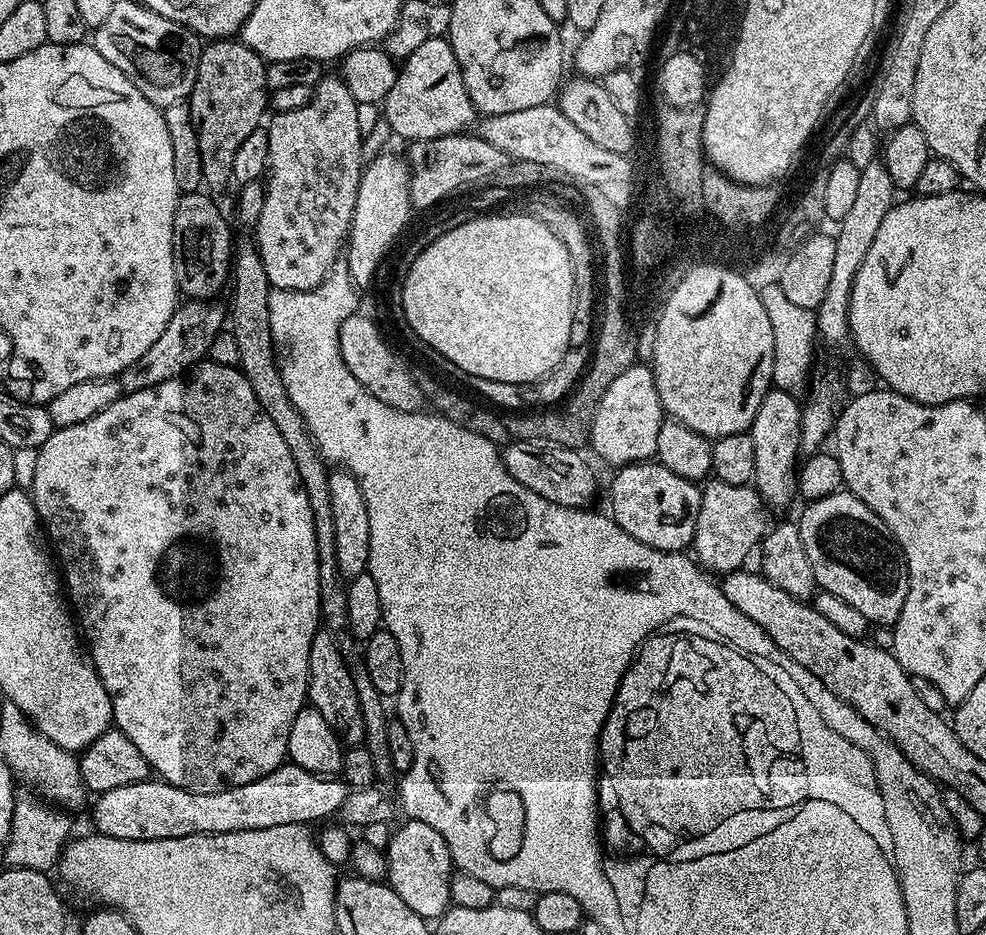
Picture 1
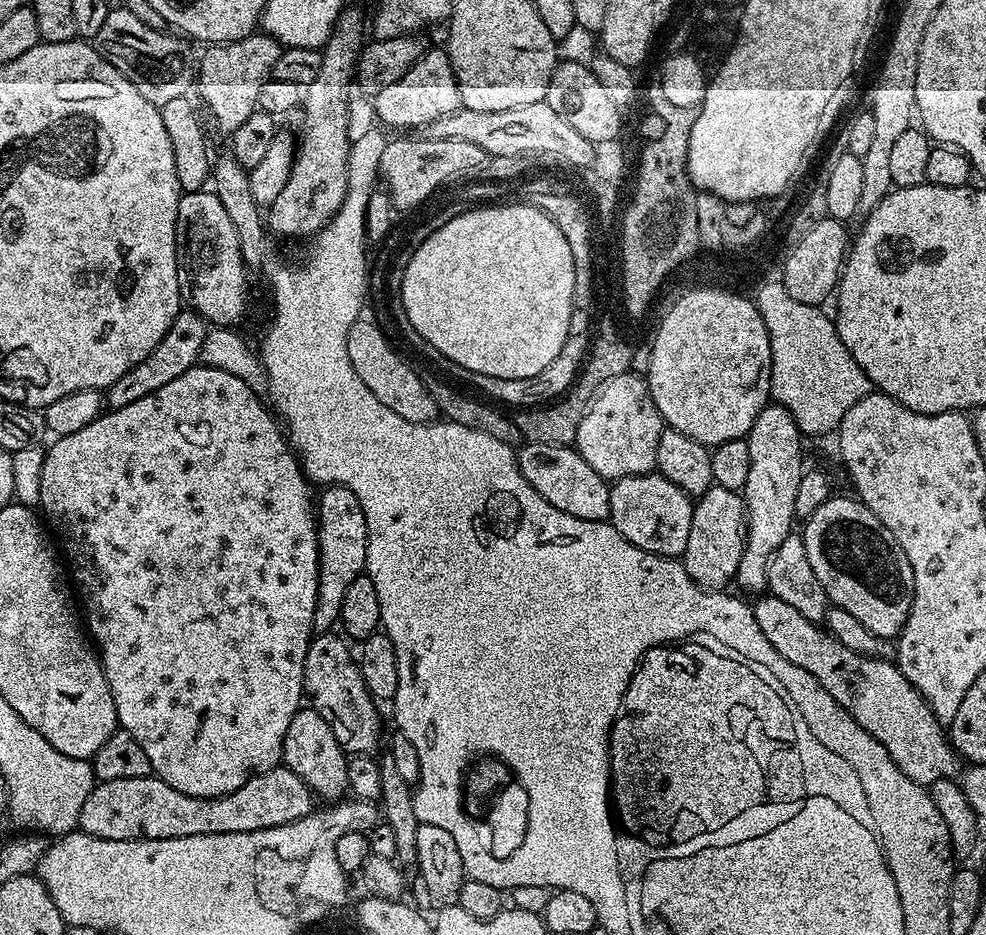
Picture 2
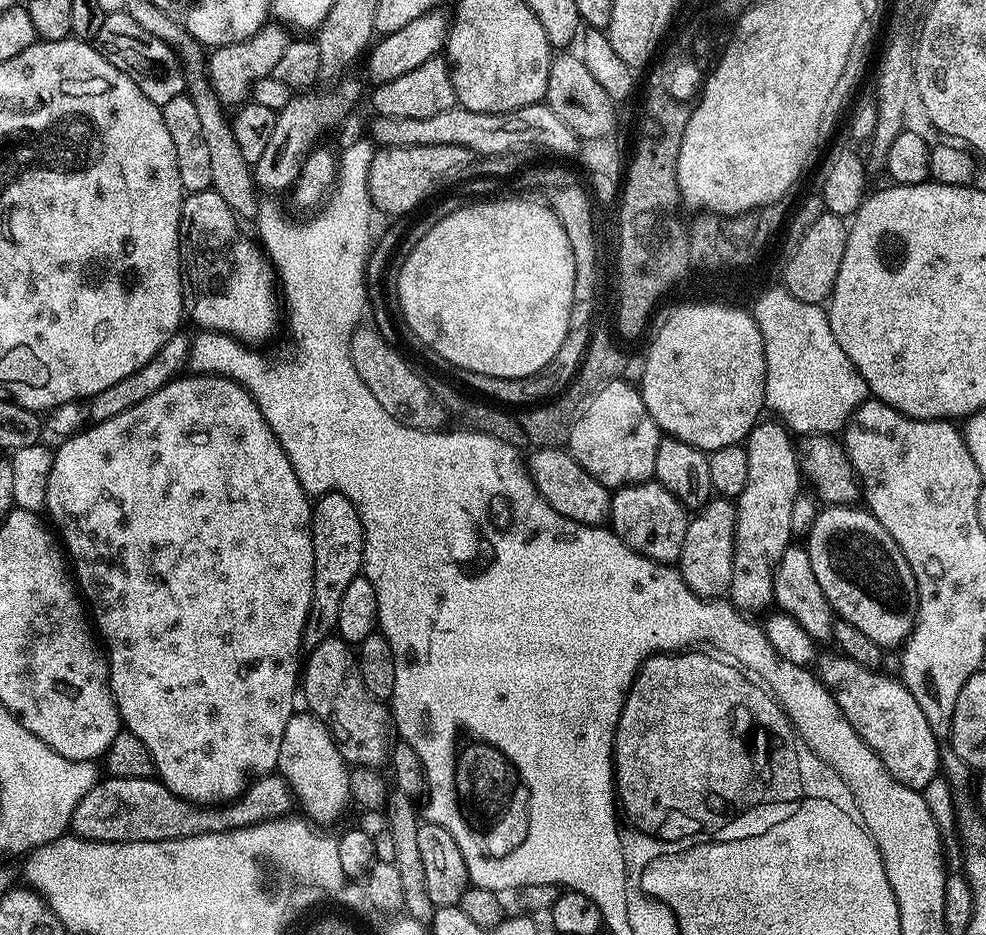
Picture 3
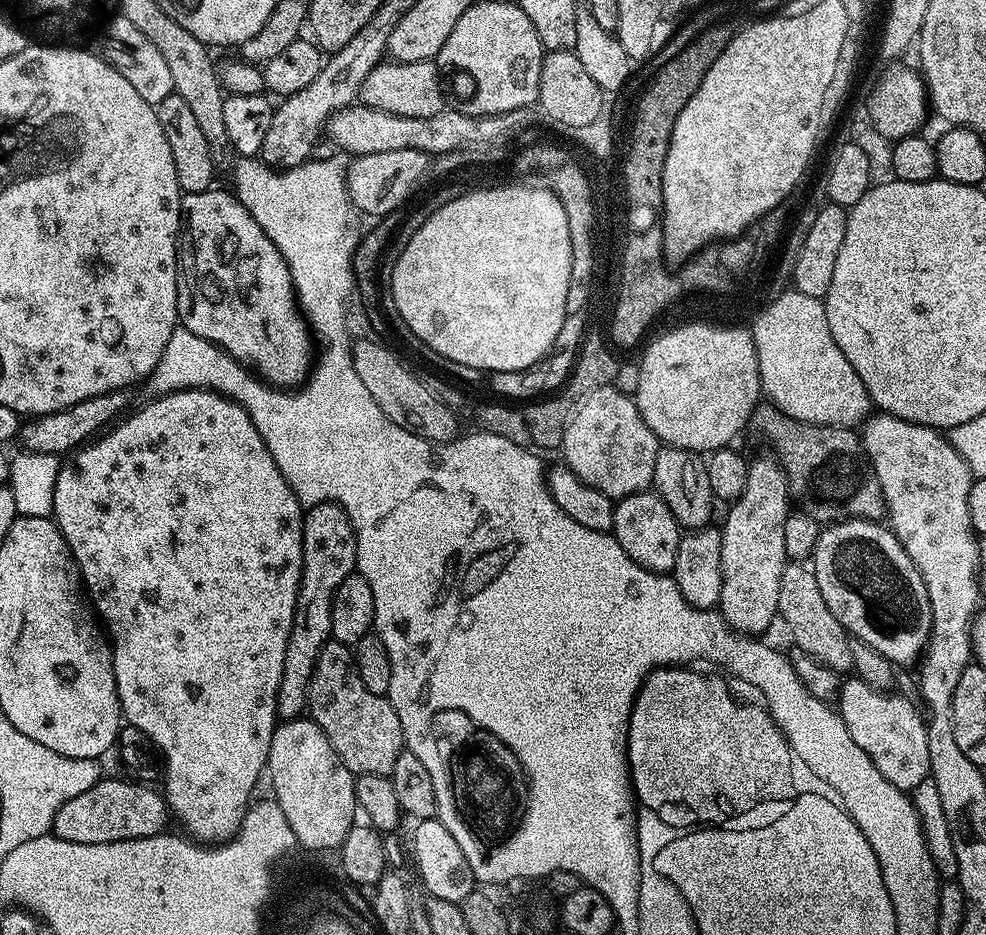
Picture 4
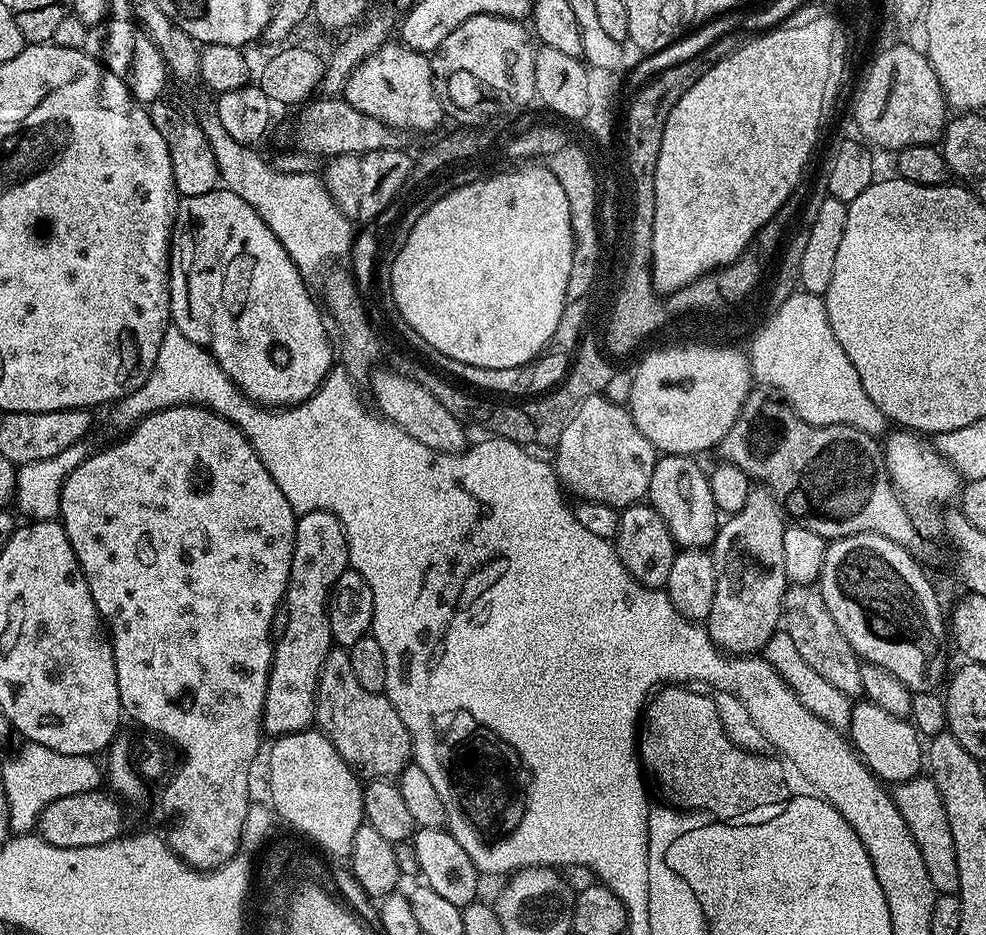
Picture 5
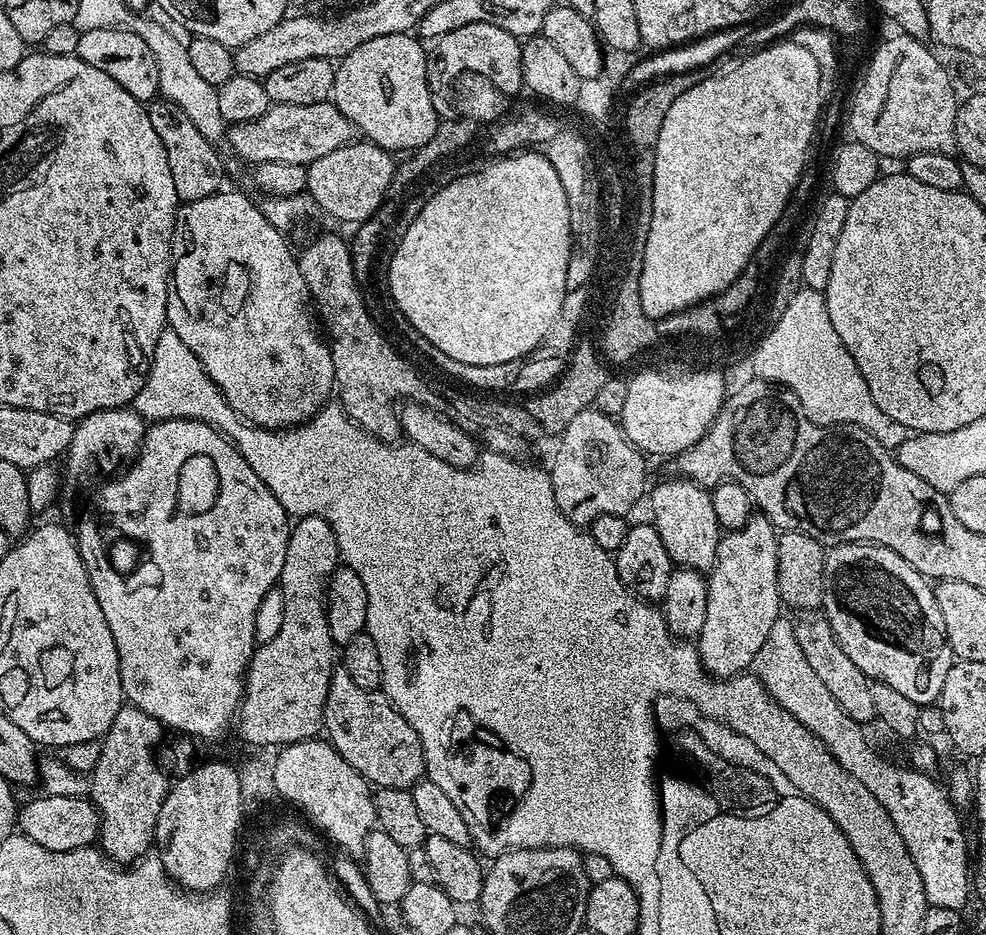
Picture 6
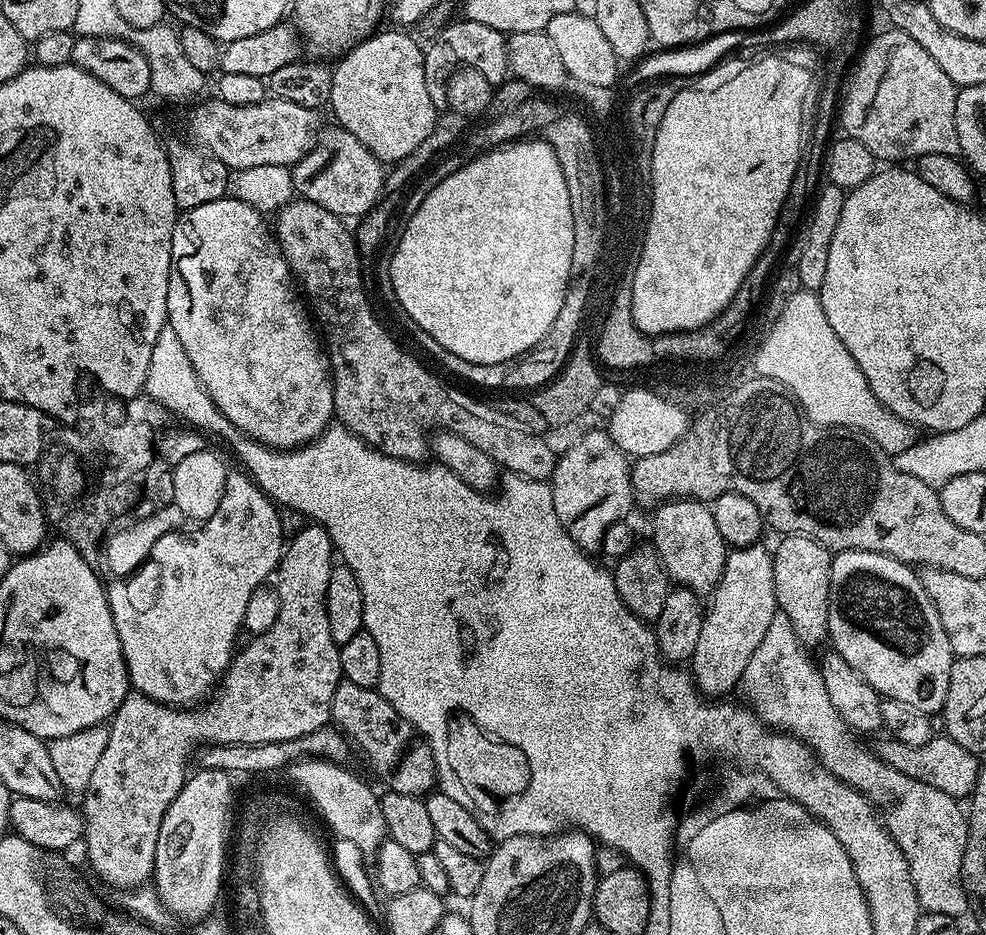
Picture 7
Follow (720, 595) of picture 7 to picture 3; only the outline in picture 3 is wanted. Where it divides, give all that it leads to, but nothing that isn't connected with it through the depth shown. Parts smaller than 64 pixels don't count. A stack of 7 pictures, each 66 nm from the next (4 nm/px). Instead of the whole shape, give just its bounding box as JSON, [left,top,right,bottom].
[728,419,802,614]

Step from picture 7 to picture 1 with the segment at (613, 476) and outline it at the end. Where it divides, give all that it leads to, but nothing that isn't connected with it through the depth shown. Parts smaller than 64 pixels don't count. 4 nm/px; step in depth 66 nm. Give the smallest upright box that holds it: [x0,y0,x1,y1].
[590,362,666,466]

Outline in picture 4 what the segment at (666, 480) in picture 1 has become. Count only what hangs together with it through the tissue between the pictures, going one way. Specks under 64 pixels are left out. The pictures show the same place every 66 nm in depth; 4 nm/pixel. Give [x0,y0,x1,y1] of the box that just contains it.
[611,490,682,573]

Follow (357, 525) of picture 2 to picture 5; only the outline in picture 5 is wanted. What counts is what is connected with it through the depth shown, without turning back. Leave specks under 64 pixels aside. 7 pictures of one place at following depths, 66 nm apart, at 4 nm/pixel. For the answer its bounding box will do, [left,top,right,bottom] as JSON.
[262,510,349,737]

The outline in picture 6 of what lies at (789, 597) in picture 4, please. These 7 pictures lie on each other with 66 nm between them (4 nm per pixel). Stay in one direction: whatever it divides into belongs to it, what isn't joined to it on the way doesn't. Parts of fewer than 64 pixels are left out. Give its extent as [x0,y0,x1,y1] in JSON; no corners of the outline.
[795,614,877,726]

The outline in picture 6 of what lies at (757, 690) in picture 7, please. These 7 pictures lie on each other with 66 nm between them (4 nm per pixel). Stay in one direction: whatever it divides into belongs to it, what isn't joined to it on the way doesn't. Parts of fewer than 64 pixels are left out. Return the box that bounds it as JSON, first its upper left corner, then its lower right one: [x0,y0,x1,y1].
[751,618,970,911]

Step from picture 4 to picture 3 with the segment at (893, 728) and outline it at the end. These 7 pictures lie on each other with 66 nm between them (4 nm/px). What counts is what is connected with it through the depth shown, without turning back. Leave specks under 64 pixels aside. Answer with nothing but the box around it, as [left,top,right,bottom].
[818,654,942,790]

